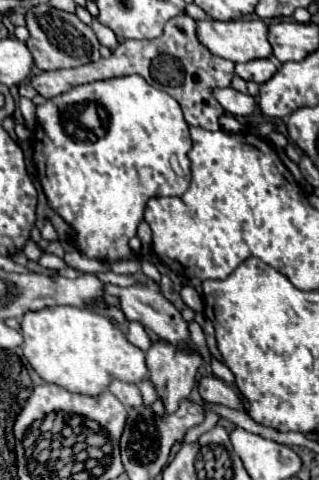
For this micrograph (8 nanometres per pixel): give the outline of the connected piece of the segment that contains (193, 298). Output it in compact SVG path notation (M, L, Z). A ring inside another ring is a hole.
M185 285L180 291L180 297L183 303L195 312L204 310L204 302L201 295L192 286Z

